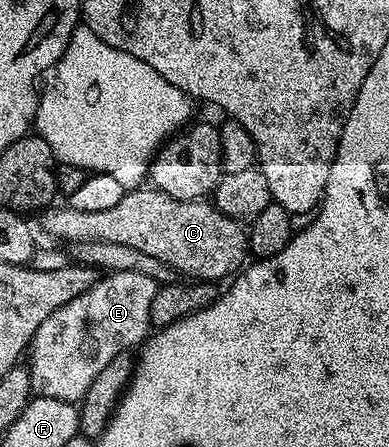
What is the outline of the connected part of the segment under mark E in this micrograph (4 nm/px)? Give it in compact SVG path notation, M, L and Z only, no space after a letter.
M112 272L96 279L94 286L85 290L81 298L73 298L73 302L65 302L57 310L37 326L35 337L29 345L29 371L31 374L32 393L45 398L57 398L72 402L82 401L87 392L93 386L93 378L117 358L117 354L134 349L146 341L152 331L151 307L153 298L160 288L158 280L149 278L149 274L137 274L136 272Z

